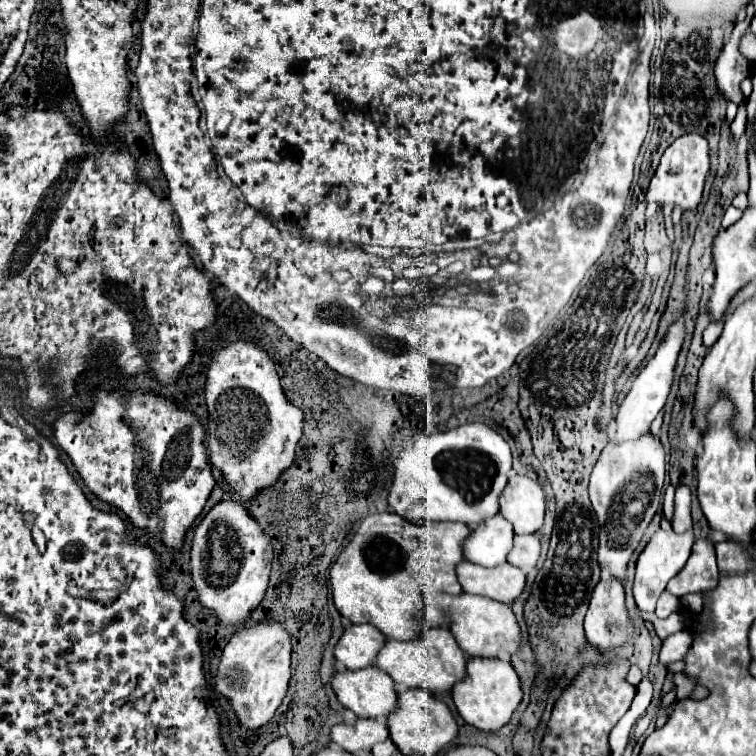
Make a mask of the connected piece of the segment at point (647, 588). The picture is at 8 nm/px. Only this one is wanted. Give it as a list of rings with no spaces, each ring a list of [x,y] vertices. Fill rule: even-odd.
[[[655,531],[655,535],[649,539],[649,543],[645,545],[645,549],[641,551],[637,565],[635,565],[635,581],[633,581],[633,597],[639,609],[653,613],[655,611],[655,603],[659,599],[659,595],[663,593],[665,585],[669,583],[671,577],[675,577],[679,573],[679,569],[685,565],[685,561],[689,559],[691,553],[691,545],[693,545],[693,531],[685,531],[685,533],[673,533],[673,531]]]

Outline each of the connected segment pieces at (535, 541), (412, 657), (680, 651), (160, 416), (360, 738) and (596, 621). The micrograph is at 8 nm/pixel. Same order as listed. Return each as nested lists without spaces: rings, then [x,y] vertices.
[[[515,535],[513,549],[507,555],[507,561],[511,565],[527,571],[527,569],[531,569],[531,567],[537,565],[539,551],[541,551],[541,545],[539,545],[539,537],[537,535],[527,535],[527,537]]]
[[[427,627],[423,635],[411,641],[387,639],[377,657],[377,667],[391,675],[399,689],[423,687],[431,693],[435,693],[437,689],[451,691],[451,687],[465,677],[465,663],[467,657],[459,649],[455,637],[451,637],[451,631],[447,627]]]
[[[680,631],[670,635],[662,643],[659,652],[659,662],[664,666],[675,661],[682,660],[687,649],[693,643],[693,635],[686,631]]]
[[[97,391],[93,395],[93,403],[93,411],[85,417],[67,413],[57,419],[55,439],[59,447],[67,453],[85,487],[99,501],[123,511],[137,529],[147,531],[153,539],[159,539],[167,547],[181,551],[187,531],[203,511],[215,485],[207,449],[203,445],[203,425],[193,413],[181,411],[173,401],[151,393]]]
[[[357,719],[355,725],[339,723],[331,727],[331,739],[349,753],[371,751],[371,747],[389,737],[387,725],[377,719]]]
[[[599,581],[585,615],[587,641],[599,649],[611,649],[633,637],[633,625],[625,617],[625,593],[621,581]]]

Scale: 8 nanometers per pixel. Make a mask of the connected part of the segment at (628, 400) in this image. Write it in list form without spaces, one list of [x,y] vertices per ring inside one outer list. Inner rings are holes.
[[[681,315],[669,329],[667,329],[667,335],[665,339],[659,343],[657,347],[657,353],[647,361],[645,369],[635,377],[633,381],[633,387],[629,389],[629,393],[625,395],[623,403],[619,405],[619,415],[617,415],[617,431],[615,435],[611,437],[613,443],[623,443],[623,441],[633,441],[637,439],[641,433],[647,431],[647,427],[651,425],[651,421],[657,417],[657,413],[663,409],[665,401],[667,401],[667,395],[669,395],[669,389],[671,389],[671,383],[673,383],[673,371],[675,371],[675,363],[677,363],[677,357],[679,357],[679,351],[681,351],[681,345],[683,345],[683,339],[685,339],[685,317]]]

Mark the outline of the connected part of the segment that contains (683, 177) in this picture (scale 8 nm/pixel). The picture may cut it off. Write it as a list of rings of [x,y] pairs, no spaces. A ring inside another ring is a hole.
[[[695,133],[683,135],[665,149],[661,163],[651,179],[647,201],[657,203],[657,205],[673,203],[673,205],[679,205],[681,209],[695,209],[701,201],[707,173],[709,173],[709,147],[707,147],[705,137],[695,135]]]

